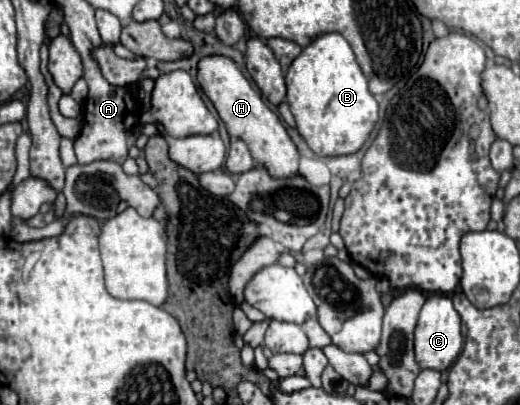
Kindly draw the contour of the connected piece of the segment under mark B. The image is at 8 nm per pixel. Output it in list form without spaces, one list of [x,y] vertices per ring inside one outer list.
[[[324,33],[304,47],[286,73],[286,87],[296,129],[320,157],[356,153],[378,121],[378,103],[368,91],[368,79],[340,33]]]

